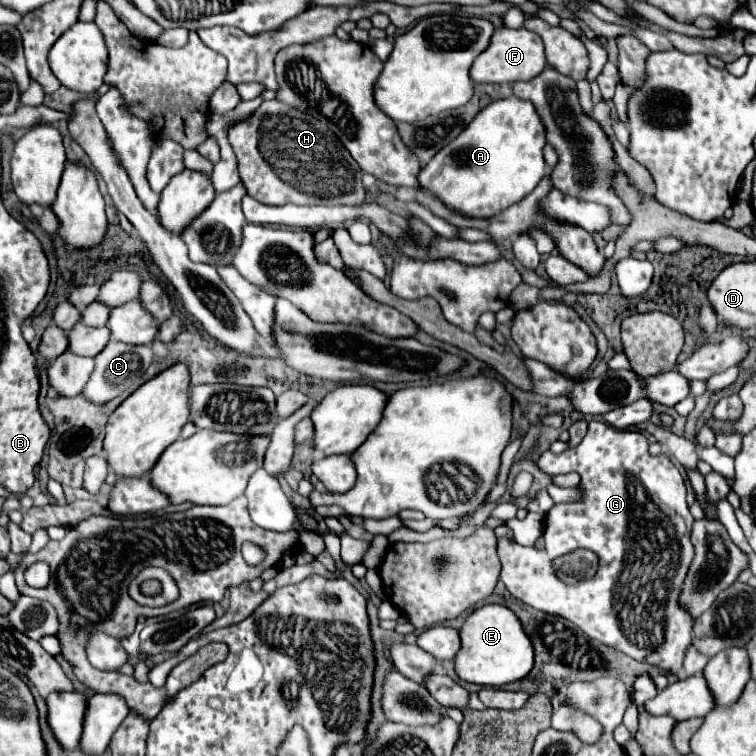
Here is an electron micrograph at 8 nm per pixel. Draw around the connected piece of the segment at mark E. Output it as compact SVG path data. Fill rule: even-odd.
M484 605L468 615L464 625L460 627L462 647L454 657L456 673L462 681L484 685L484 687L500 687L512 681L524 679L534 667L534 649L528 635L524 635L524 627L520 619L510 613L504 605Z

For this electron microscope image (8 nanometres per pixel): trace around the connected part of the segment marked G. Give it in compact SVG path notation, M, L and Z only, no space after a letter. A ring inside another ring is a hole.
M602 421L588 423L588 433L578 447L572 447L560 455L544 451L538 457L538 467L551 476L578 473L582 477L580 487L584 489L584 497L578 503L554 505L548 511L542 551L522 547L508 539L498 539L502 583L516 599L544 613L572 621L590 639L610 645L636 661L656 665L666 673L676 675L682 669L684 651L692 641L692 615L680 605L680 589L694 557L690 543L694 517L686 505L686 485L680 471L664 453L656 457L648 453L648 437L644 433L632 429L612 429ZM576 549L592 549L600 557L600 569L588 581L564 585L554 573L552 559Z

